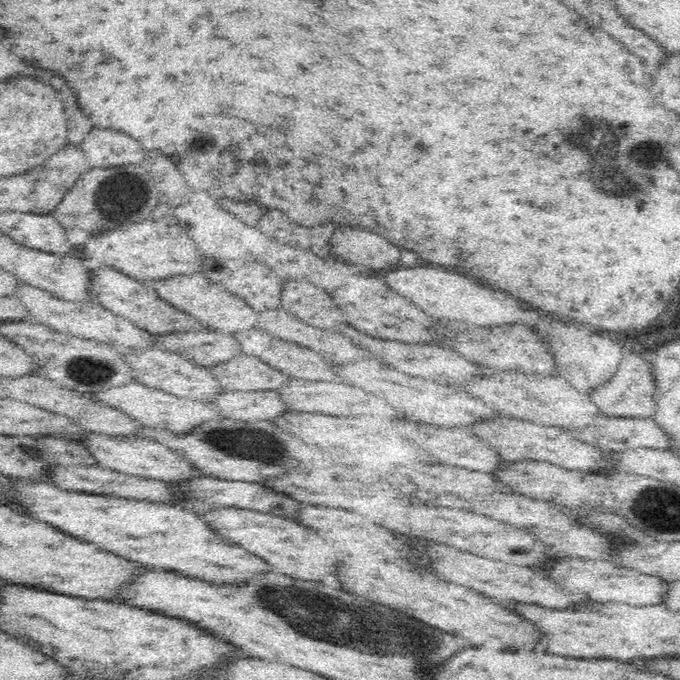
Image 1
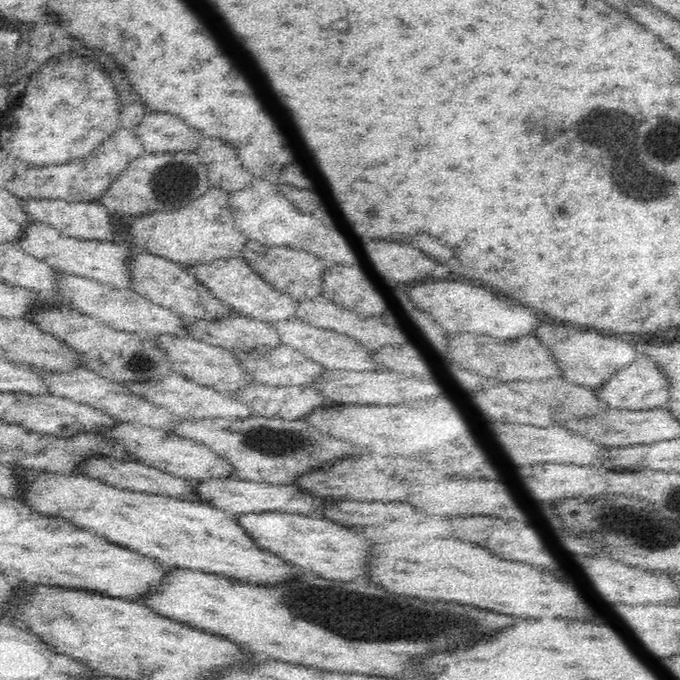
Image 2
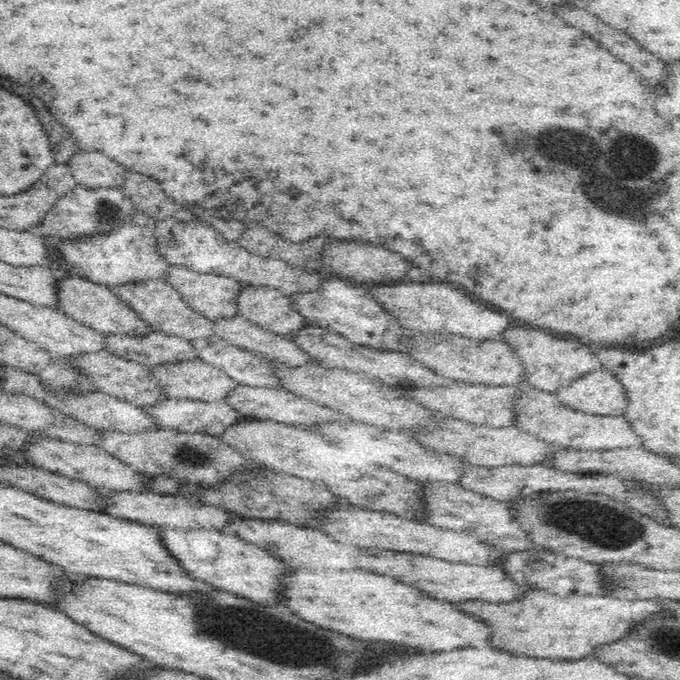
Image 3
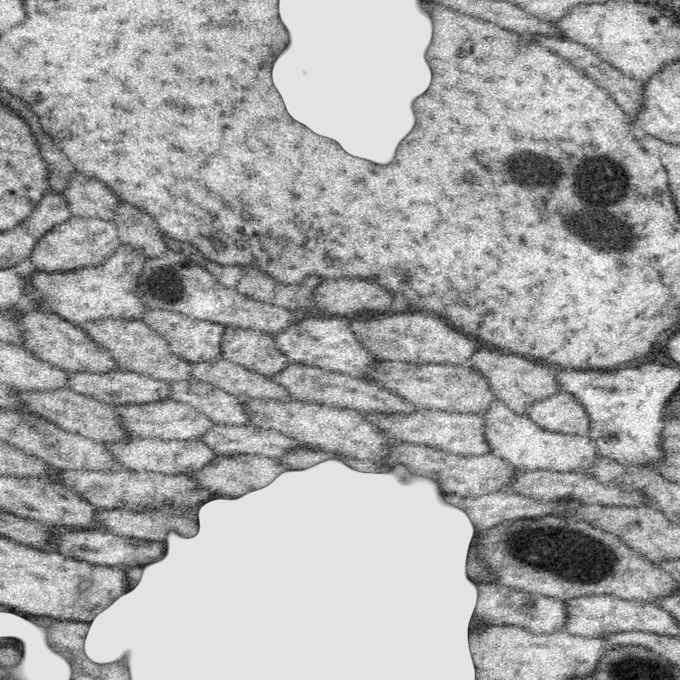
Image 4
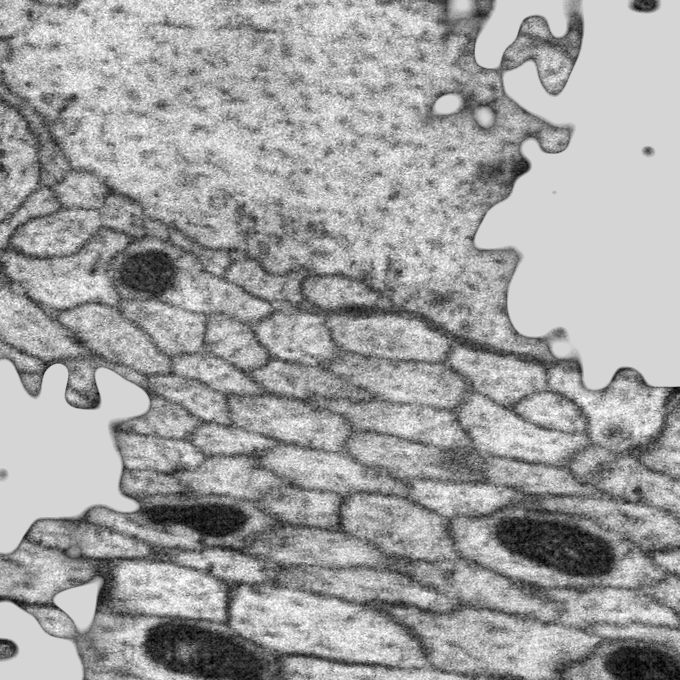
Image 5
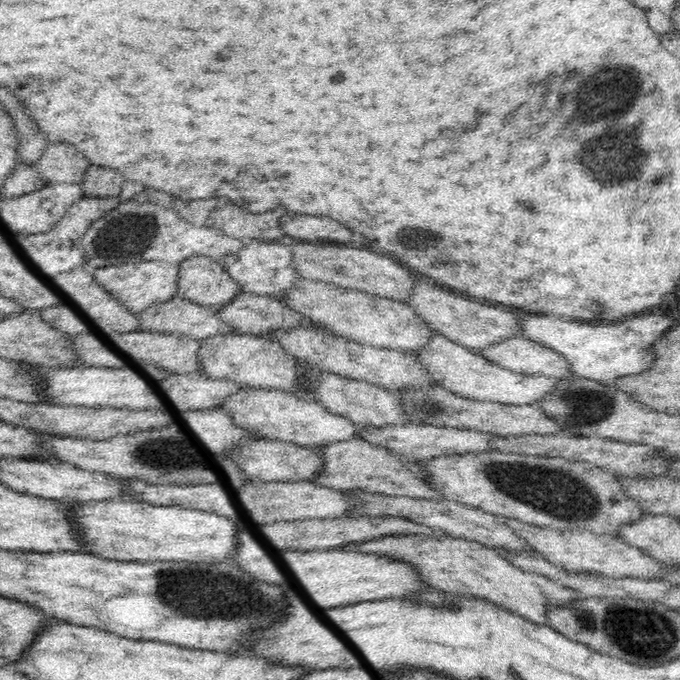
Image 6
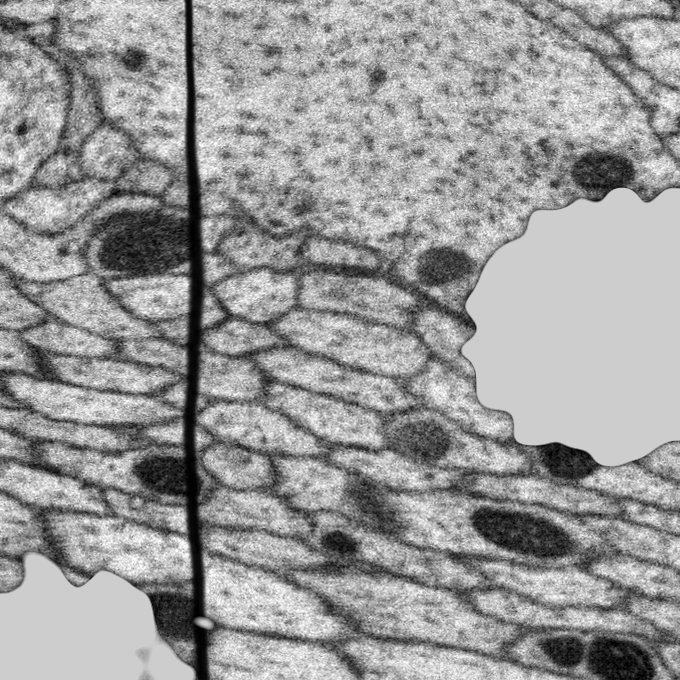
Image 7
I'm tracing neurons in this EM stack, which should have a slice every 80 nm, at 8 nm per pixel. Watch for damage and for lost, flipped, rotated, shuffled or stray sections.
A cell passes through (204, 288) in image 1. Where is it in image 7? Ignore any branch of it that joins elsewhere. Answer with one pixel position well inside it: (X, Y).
(81, 303)

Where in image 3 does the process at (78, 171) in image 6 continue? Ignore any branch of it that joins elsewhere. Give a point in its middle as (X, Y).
(91, 170)

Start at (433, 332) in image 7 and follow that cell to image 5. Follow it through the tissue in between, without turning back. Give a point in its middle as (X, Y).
(506, 378)

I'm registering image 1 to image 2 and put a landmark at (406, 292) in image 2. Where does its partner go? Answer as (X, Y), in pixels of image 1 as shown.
(377, 277)

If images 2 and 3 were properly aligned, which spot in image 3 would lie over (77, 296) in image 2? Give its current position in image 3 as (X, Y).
(24, 322)

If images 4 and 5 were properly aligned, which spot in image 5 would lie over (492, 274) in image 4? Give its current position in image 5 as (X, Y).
(483, 276)

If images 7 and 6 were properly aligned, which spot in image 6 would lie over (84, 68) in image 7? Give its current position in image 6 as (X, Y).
(23, 88)

